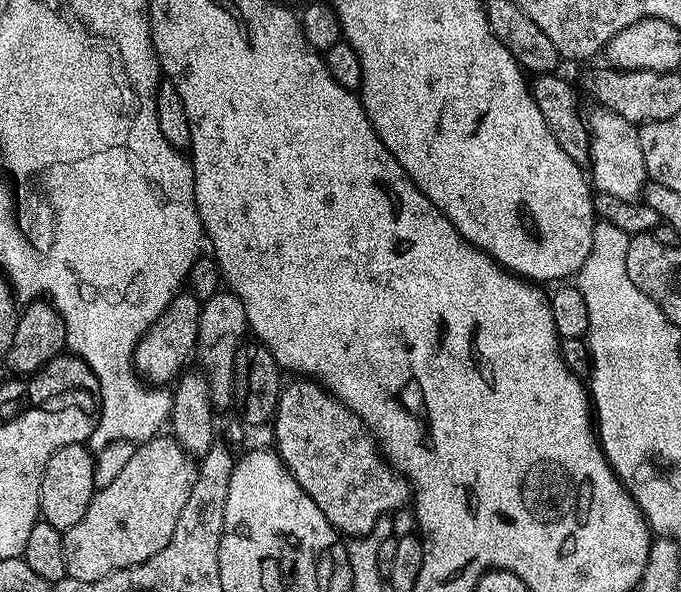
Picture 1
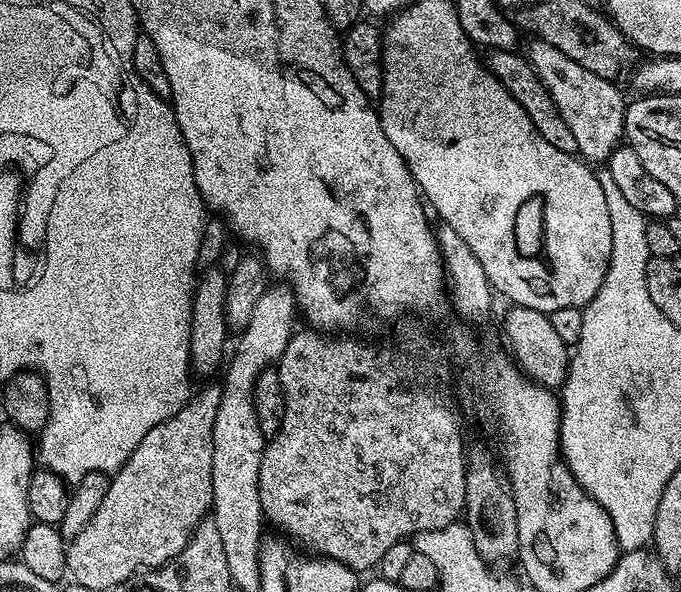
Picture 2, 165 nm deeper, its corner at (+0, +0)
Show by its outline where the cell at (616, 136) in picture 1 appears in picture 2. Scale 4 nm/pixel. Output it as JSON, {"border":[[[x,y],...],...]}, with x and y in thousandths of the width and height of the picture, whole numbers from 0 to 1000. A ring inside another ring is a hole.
{"border":[[[787,64],[781,71],[772,86],[772,100],[809,159],[821,193],[831,199],[831,213],[837,213],[837,226],[843,226],[846,257],[865,279],[885,279],[916,236],[921,174],[905,145],[907,142],[866,122],[799,68]]]}

